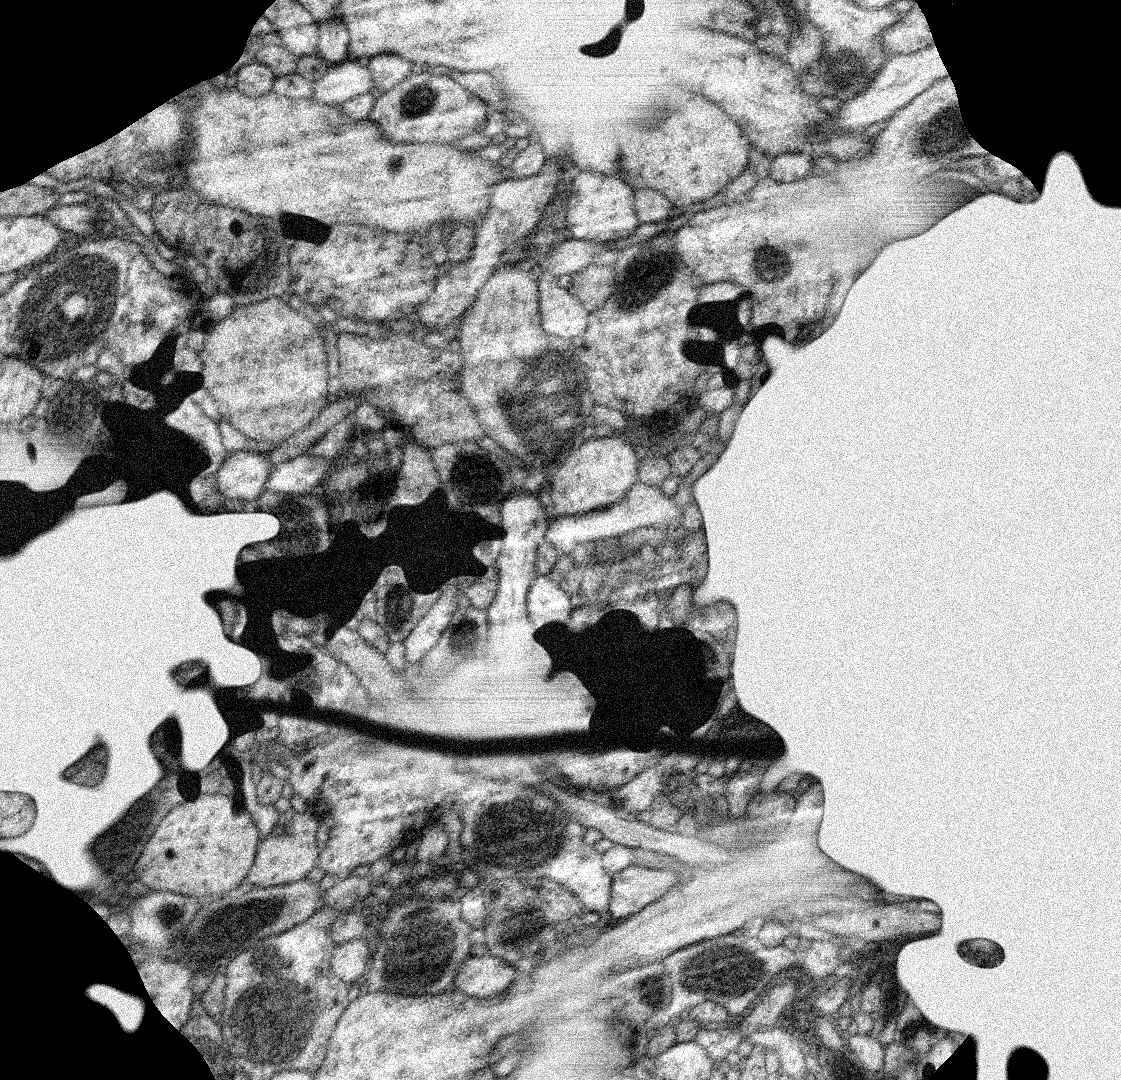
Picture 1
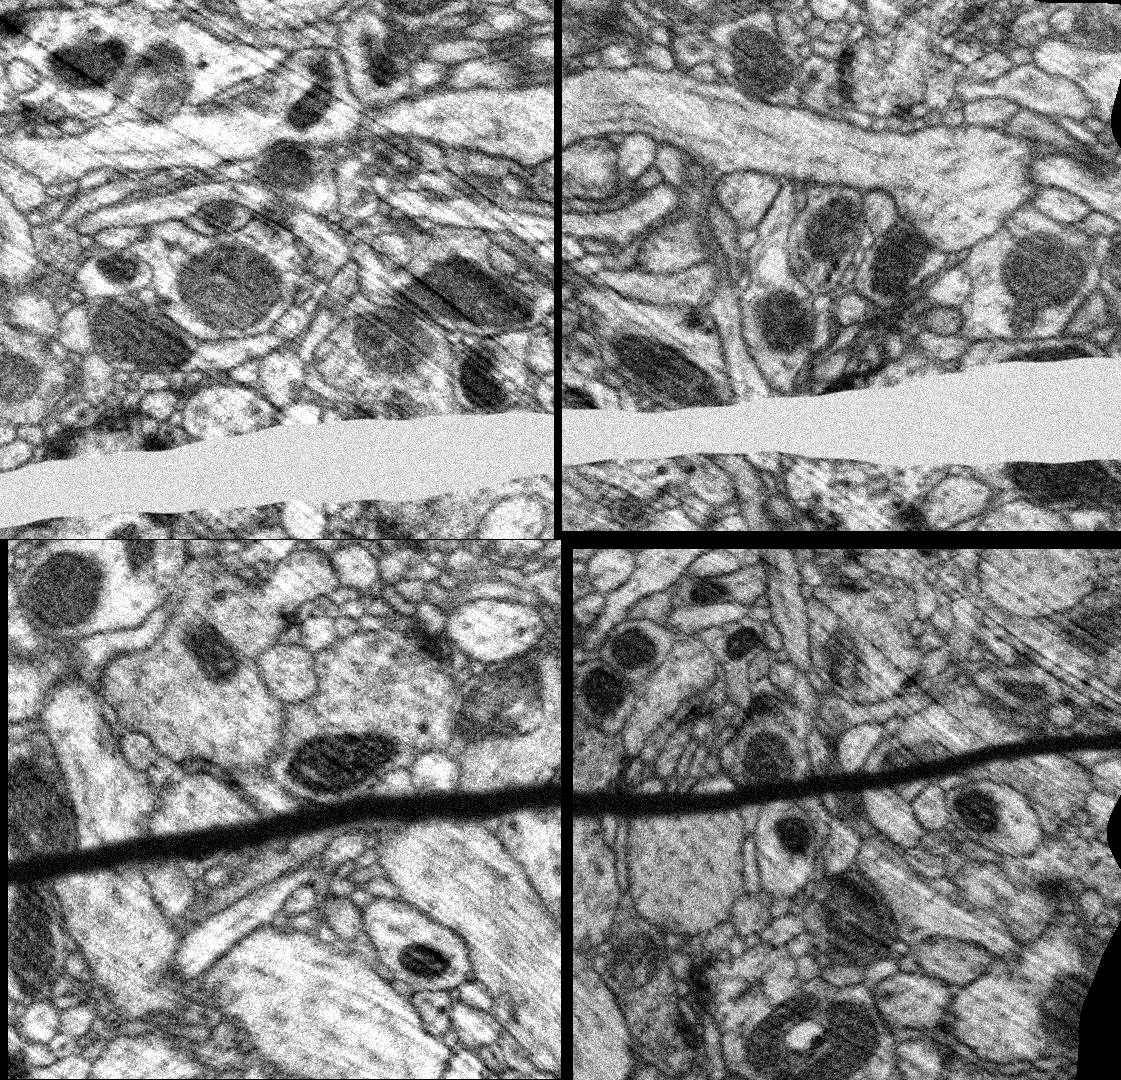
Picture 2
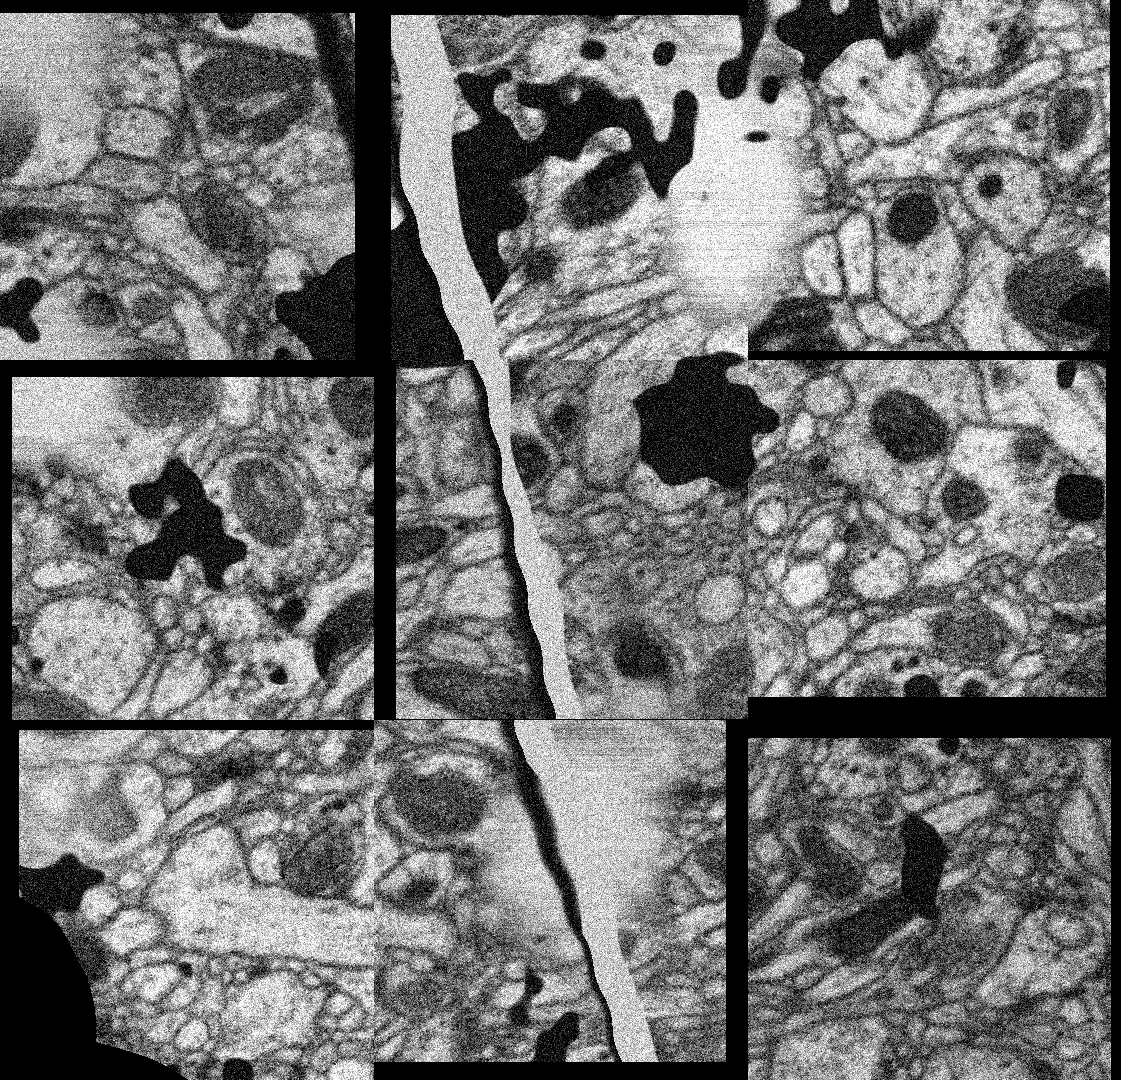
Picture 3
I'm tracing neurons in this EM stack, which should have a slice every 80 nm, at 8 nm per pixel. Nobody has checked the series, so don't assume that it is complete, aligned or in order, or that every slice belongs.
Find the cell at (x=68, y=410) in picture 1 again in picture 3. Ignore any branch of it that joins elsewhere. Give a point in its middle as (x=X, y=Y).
(x=235, y=229)

